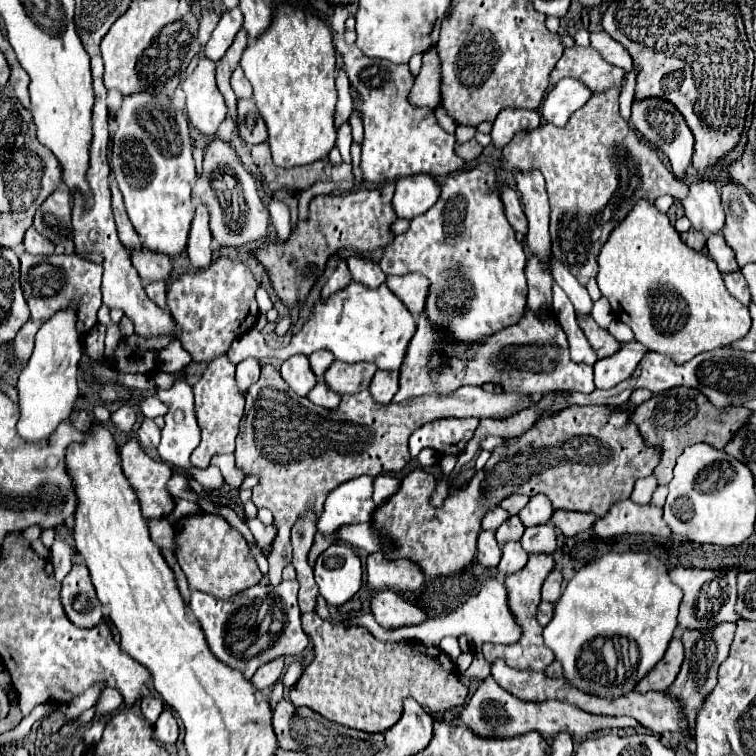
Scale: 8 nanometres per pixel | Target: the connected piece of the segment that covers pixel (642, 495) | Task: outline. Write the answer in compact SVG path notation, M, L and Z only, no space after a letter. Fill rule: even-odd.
M651 475L651 477L645 477L645 479L639 479L639 481L635 483L635 489L633 489L631 499L633 499L635 503L649 503L655 487L657 487L657 479L655 479L653 475Z

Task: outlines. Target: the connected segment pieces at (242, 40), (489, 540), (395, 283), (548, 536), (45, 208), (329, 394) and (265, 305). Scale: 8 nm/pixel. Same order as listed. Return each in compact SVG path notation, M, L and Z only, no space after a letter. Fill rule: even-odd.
M241 29L237 33L233 45L229 47L229 51L223 55L223 59L217 65L217 87L219 87L221 95L225 97L228 112L235 122L237 117L237 97L235 97L231 85L229 85L229 79L231 79L231 73L235 71L235 67L239 65L239 59L241 59L241 53L243 53L245 45L247 45L247 33L245 33L245 29Z
M481 531L477 539L477 561L485 567L495 567L501 559L501 547L495 539L495 531Z
M407 273L401 277L387 277L387 285L413 315L419 315L425 309L429 295L429 279L425 275Z
M543 523L543 525L535 525L535 527L527 527L523 537L521 537L521 545L527 553L553 553L557 549L557 541L555 541L555 529L551 523Z
M59 183L57 189L43 201L33 217L33 227L57 247L63 247L63 253L73 253L73 229L71 229L71 193L65 183Z
M317 381L317 385L309 391L307 397L309 397L309 401L313 401L315 405L321 405L325 409L335 409L341 401L341 397L335 391L331 391L323 381Z
M259 287L256 291L256 302L258 305L259 313L263 315L266 315L267 311L273 307L273 303L268 293L262 287Z

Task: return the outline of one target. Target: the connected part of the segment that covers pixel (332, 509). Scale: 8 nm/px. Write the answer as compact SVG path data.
M357 477L329 491L325 511L317 523L321 533L333 533L341 525L371 521L377 505L373 503L373 477Z

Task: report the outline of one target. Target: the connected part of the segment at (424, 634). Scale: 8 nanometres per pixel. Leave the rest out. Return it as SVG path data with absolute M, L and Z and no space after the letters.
M487 579L479 591L479 595L473 595L469 597L469 601L465 605L461 605L457 611L449 613L447 617L441 617L441 619L431 619L431 621L425 621L421 625L411 625L411 627L401 627L401 629L395 629L395 631L386 631L375 621L375 618L371 613L364 613L359 616L349 615L344 623L347 625L361 625L367 629L379 640L395 642L397 639L415 639L415 641L421 641L423 645L439 645L439 641L447 635L453 635L453 637L459 637L459 635L469 635L473 641L475 641L475 647L478 651L474 654L474 658L470 667L460 672L460 676L477 677L485 679L490 675L490 664L485 660L481 651L483 643L503 643L503 645L511 645L511 643L517 643L519 637L521 637L521 627L517 625L511 609L509 609L509 603L507 603L507 589L505 585L501 585L497 579Z

